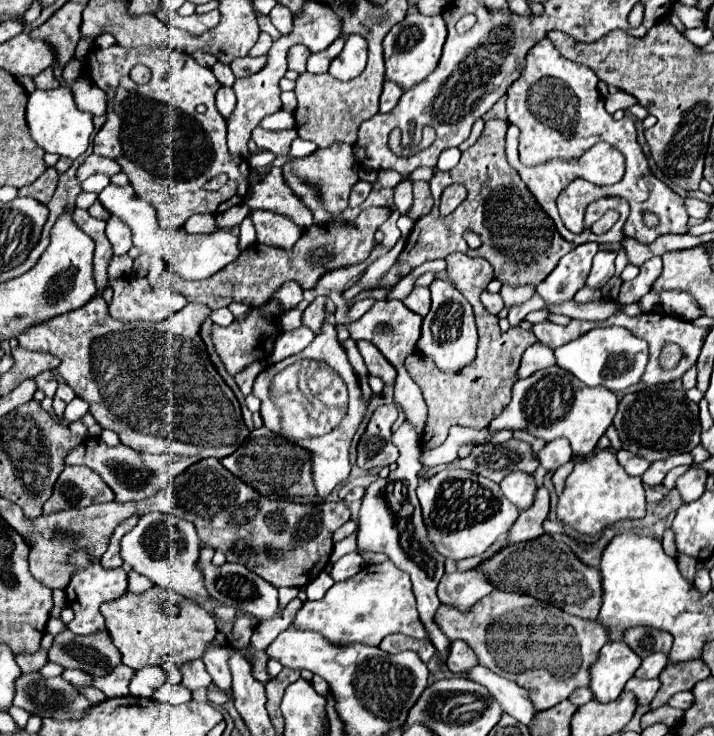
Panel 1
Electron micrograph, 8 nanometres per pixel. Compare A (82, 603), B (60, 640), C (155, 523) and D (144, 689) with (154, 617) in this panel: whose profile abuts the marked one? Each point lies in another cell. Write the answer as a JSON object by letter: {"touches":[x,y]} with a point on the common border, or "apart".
{"A":{"touches":[104,602]},"B":{"touches":[114,645]},"C":{"touches":[190,599]},"D":{"touches":[148,665]}}

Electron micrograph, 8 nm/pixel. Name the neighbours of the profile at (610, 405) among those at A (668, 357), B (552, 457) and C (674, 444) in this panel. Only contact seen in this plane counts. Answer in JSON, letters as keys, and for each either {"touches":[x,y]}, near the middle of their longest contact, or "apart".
{"A":"apart","B":{"touches":[565,438]},"C":{"touches":[615,413]}}

